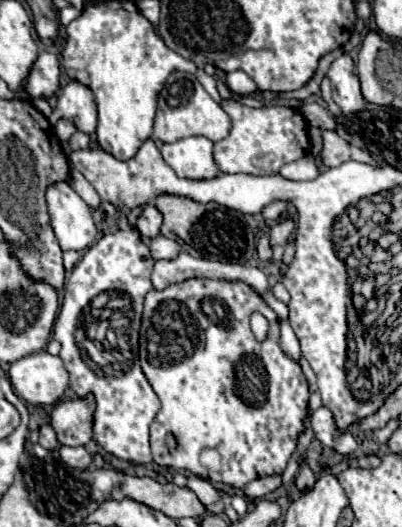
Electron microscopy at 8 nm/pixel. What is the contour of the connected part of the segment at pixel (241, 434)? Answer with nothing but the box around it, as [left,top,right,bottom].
[139,279,309,489]

